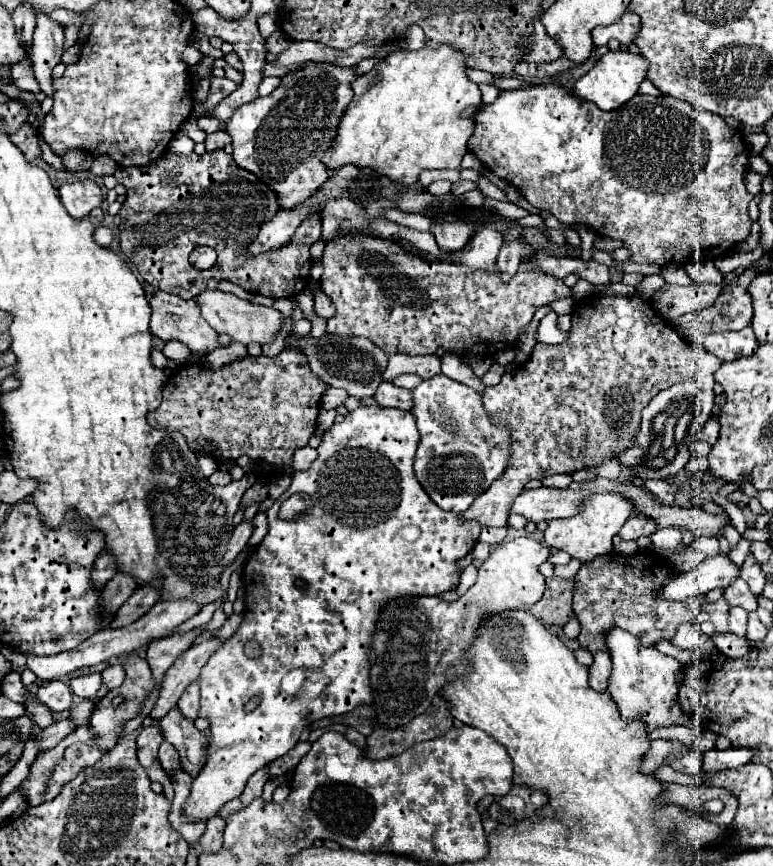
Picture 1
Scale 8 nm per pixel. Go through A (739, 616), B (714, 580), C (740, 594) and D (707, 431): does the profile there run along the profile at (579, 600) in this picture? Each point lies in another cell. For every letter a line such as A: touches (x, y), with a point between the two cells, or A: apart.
A: touches (727, 618)
B: touches (671, 600)
C: touches (726, 601)
D: apart

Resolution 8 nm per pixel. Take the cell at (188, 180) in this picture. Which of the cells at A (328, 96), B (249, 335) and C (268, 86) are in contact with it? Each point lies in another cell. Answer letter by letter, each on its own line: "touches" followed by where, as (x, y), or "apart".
A: touches (259, 179)
B: touches (199, 293)
C: apart

